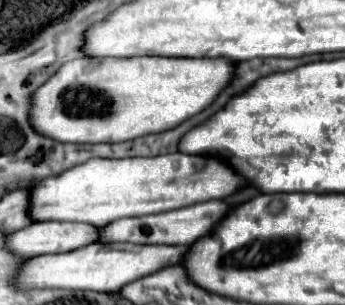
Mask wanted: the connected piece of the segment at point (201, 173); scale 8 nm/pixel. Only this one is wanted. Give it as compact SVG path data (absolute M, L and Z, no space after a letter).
M164 154L154 158L122 158L122 160L108 160L108 158L90 158L84 164L64 170L58 176L44 178L30 190L30 204L28 216L32 222L84 222L92 226L106 226L118 218L138 216L130 212L166 212L176 210L182 206L190 206L204 200L222 200L224 196L234 194L242 188L242 178L238 178L226 162L210 156L188 156L188 154Z

